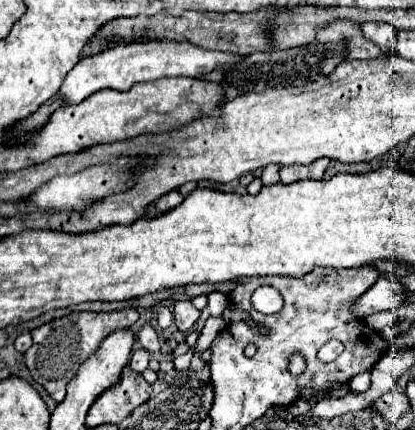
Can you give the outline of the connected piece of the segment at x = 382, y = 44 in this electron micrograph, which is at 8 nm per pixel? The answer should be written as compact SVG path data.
M363 22L361 30L363 30L367 40L375 42L383 50L385 56L389 56L393 52L397 30L391 24L385 24L385 22Z

